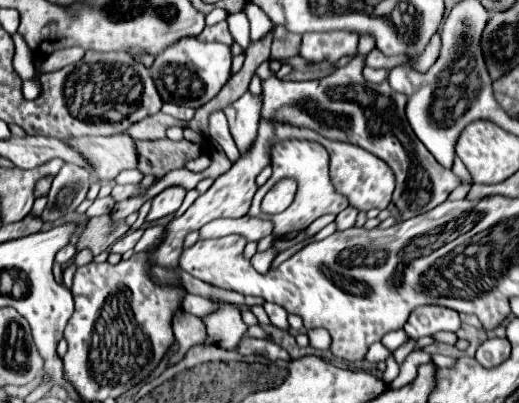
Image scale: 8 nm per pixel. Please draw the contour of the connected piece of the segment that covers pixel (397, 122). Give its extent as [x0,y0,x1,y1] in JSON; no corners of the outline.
[263,56,459,220]

